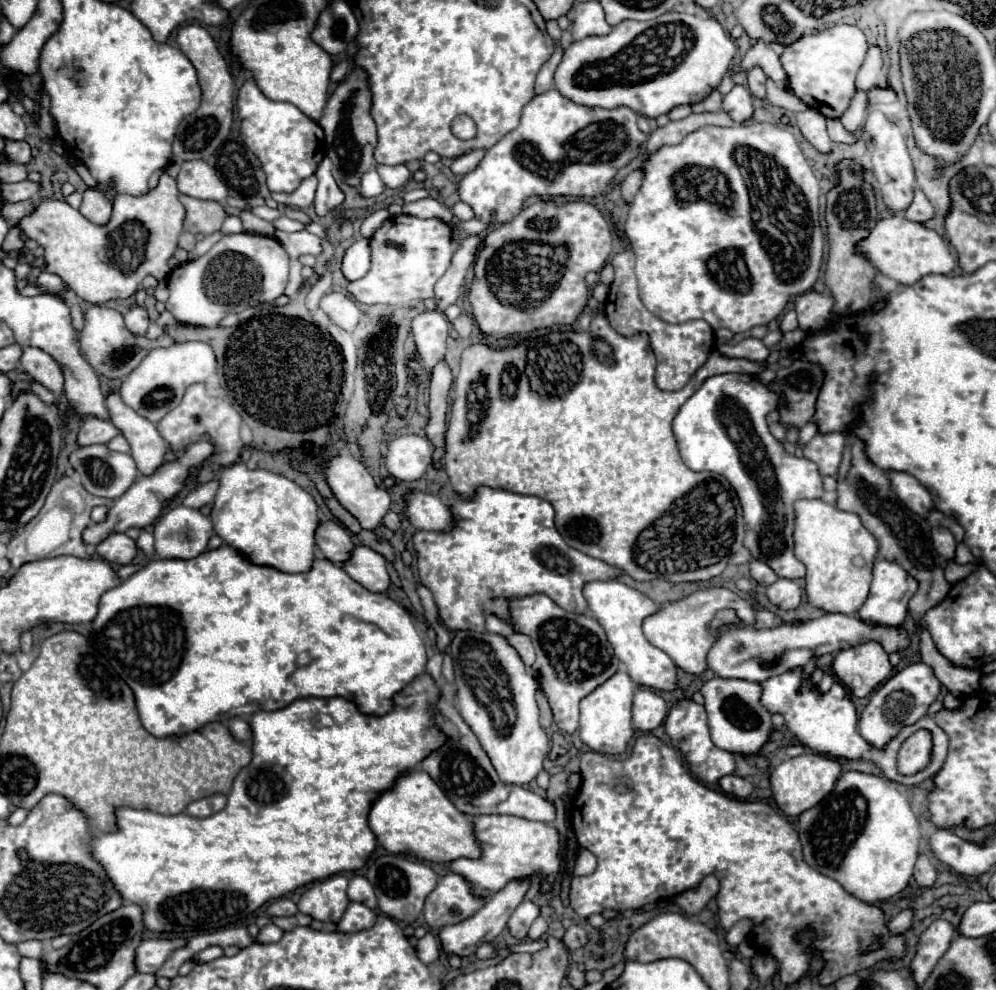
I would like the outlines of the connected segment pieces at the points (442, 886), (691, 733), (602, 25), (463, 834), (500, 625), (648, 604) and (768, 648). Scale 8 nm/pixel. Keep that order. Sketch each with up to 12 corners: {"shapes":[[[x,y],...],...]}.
{"shapes":[[[449,872],[427,896],[433,930],[471,918],[485,898]],[[677,702],[665,720],[671,744],[703,782],[733,774],[733,754],[709,738],[707,712]],[[599,2],[575,4],[573,38],[605,36],[613,28]],[[423,770],[373,802],[369,826],[397,856],[481,858],[473,818]],[[495,615],[486,618],[485,628],[489,632],[505,637],[515,633],[512,626]],[[619,580],[583,590],[639,686],[673,692],[677,666],[643,634],[657,602]],[[829,612],[767,630],[733,628],[709,650],[721,678],[765,682],[811,658],[879,642],[903,626]]]}

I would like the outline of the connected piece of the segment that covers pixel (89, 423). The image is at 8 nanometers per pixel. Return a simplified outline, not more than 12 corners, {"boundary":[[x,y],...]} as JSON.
{"boundary":[[87,418],[79,446],[107,444],[119,430],[109,420]]}

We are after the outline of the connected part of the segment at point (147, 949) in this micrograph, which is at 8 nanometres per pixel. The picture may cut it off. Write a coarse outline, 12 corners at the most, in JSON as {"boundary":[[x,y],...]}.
{"boundary":[[149,938],[135,952],[137,972],[155,974],[185,938]]}

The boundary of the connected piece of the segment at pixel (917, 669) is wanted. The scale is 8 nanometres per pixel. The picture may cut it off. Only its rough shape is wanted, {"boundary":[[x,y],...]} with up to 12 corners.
{"boundary":[[911,664],[869,700],[859,734],[883,750],[927,714],[941,690]]}

